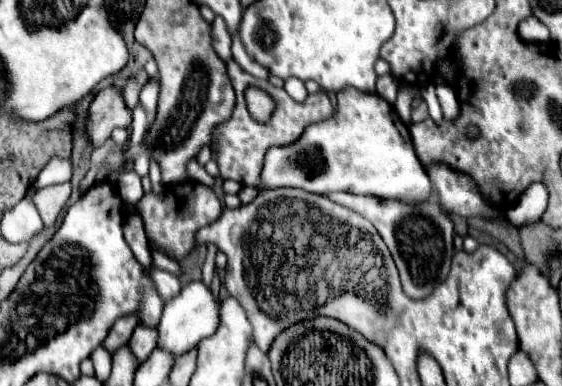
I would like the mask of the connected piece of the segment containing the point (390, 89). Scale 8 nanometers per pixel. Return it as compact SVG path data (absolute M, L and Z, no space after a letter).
M392 75L379 76L376 82L376 92L390 104L395 102L398 90L393 79Z

